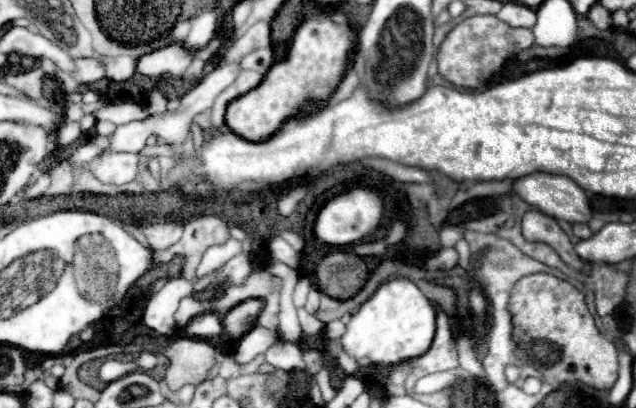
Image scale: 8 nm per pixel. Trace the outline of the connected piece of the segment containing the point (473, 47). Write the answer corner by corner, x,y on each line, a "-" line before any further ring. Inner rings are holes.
471,16
459,22
443,40
437,62
439,62
439,74
449,84
455,84
459,88
477,90
483,86
491,74
497,74
503,64
517,56
521,50
533,46
533,32
527,28
511,28
509,24
501,22
497,16
-
515,34
515,36
513,36

